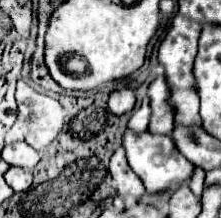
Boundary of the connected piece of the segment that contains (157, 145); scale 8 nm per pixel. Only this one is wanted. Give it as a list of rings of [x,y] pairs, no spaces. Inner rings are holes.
[[[126,131],[124,149],[126,149],[126,157],[128,157],[130,167],[142,179],[142,183],[144,183],[148,193],[164,193],[174,185],[188,183],[192,173],[194,173],[194,169],[196,169],[194,163],[190,163],[176,149],[176,145],[174,145],[170,135],[152,135],[148,131],[144,131],[142,135],[130,135],[130,131]]]

